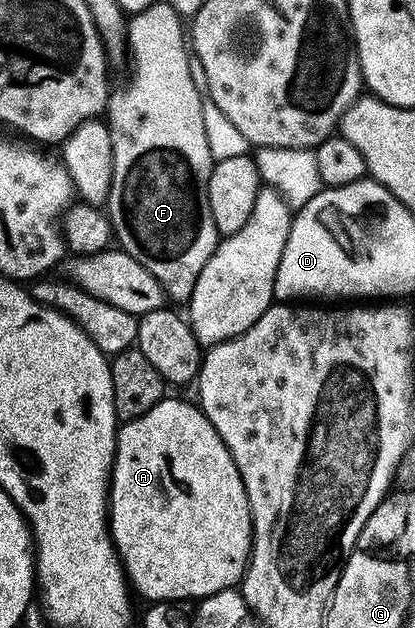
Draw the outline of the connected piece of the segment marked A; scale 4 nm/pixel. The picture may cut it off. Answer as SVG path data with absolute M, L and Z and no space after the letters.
M162 398L151 412L139 416L130 422L121 422L117 431L117 451L113 461L113 475L109 478L109 534L113 537L113 547L121 560L121 567L129 579L129 585L150 603L176 602L178 600L200 600L220 590L232 590L245 577L245 569L249 567L249 553L253 547L253 517L247 500L247 492L243 488L243 480L239 468L235 468L235 460L231 460L231 452L227 452L227 444L215 432L211 420L201 411L200 405L180 402L177 398Z

